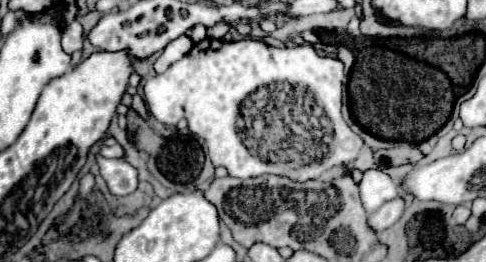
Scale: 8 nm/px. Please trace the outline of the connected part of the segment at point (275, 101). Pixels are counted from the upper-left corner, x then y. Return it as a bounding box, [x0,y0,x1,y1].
[143,38,363,182]

